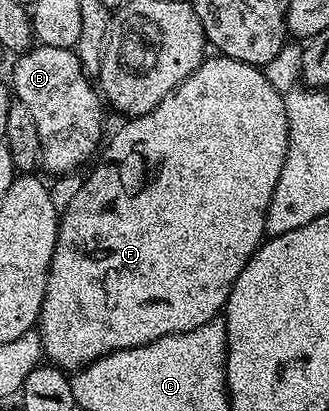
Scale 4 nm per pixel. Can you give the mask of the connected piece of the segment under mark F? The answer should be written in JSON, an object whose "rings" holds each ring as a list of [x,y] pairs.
{"rings":[[[204,57],[202,64],[175,91],[165,96],[165,100],[161,100],[157,108],[153,108],[148,114],[142,114],[140,118],[124,121],[124,126],[112,136],[111,143],[107,142],[102,147],[103,159],[76,188],[75,195],[67,202],[67,207],[62,207],[59,216],[59,239],[53,252],[45,300],[41,304],[37,323],[37,342],[38,345],[39,342],[43,345],[43,350],[47,353],[46,361],[64,372],[82,370],[84,366],[96,362],[98,358],[104,358],[107,354],[144,346],[153,340],[161,340],[161,336],[184,334],[220,317],[229,300],[229,292],[233,292],[233,284],[237,284],[237,276],[241,276],[241,268],[245,268],[247,261],[265,241],[267,209],[273,200],[277,180],[281,180],[281,168],[287,155],[287,109],[283,103],[283,95],[277,88],[273,88],[273,84],[269,84],[266,73],[260,67],[232,58],[214,57]]]}

